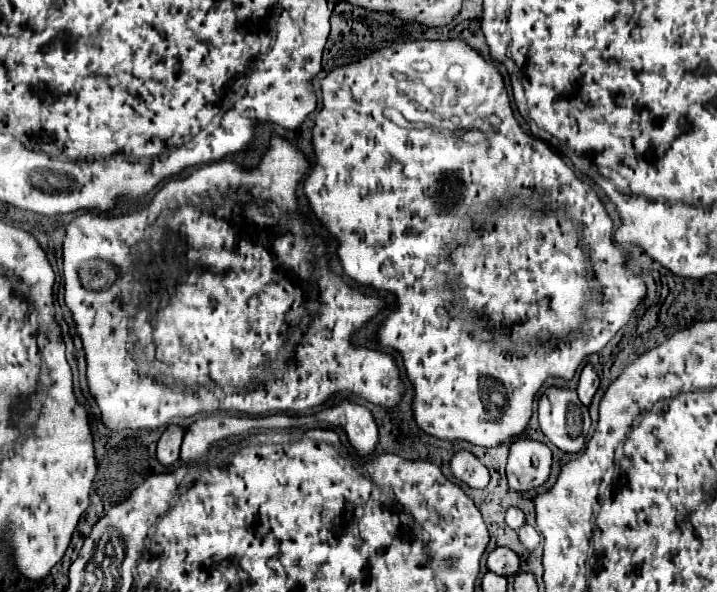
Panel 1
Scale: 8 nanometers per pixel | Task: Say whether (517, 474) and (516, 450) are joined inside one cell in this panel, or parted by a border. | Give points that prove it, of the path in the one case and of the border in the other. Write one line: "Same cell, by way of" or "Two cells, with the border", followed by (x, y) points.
Same cell, by way of (514, 462)

